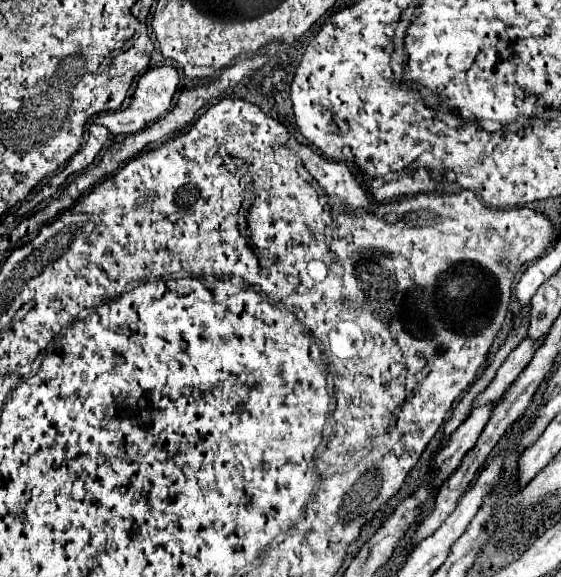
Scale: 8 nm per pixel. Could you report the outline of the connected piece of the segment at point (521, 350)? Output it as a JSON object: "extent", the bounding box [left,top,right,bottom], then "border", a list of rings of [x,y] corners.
{"extent":[474,338,544,408],"border":[[[524,338],[524,340],[508,354],[508,358],[502,362],[502,366],[500,366],[498,372],[496,372],[496,376],[494,376],[492,382],[488,384],[488,388],[482,390],[482,392],[476,396],[474,408],[484,406],[484,404],[490,404],[490,402],[496,402],[496,400],[504,394],[504,390],[516,380],[516,376],[524,370],[524,366],[526,366],[528,360],[532,358],[532,352],[536,352],[536,348],[540,348],[542,342],[544,342],[544,340],[532,344],[532,340]]]}

